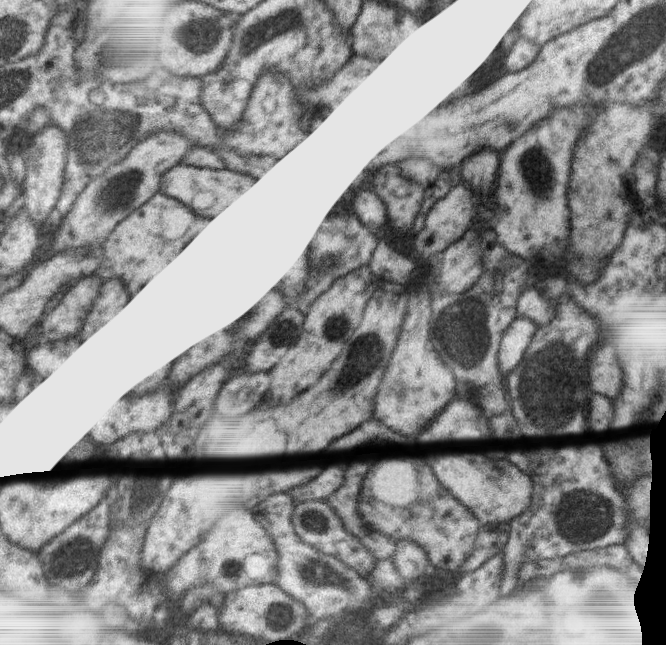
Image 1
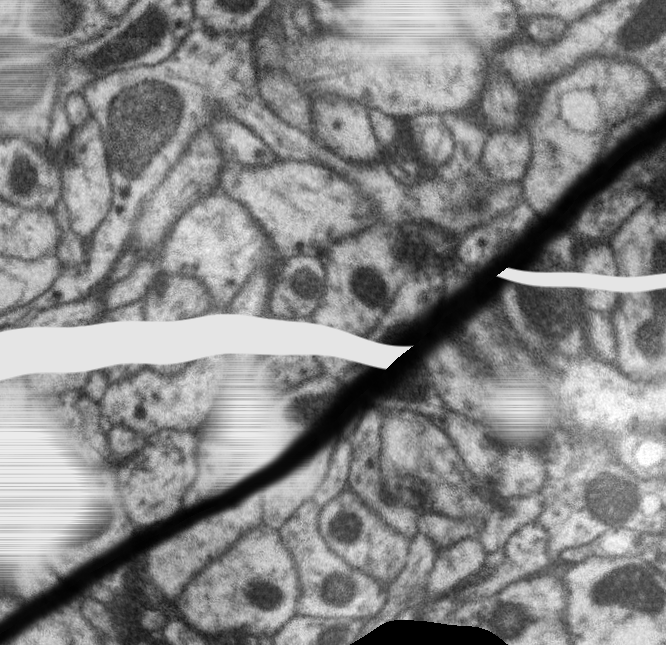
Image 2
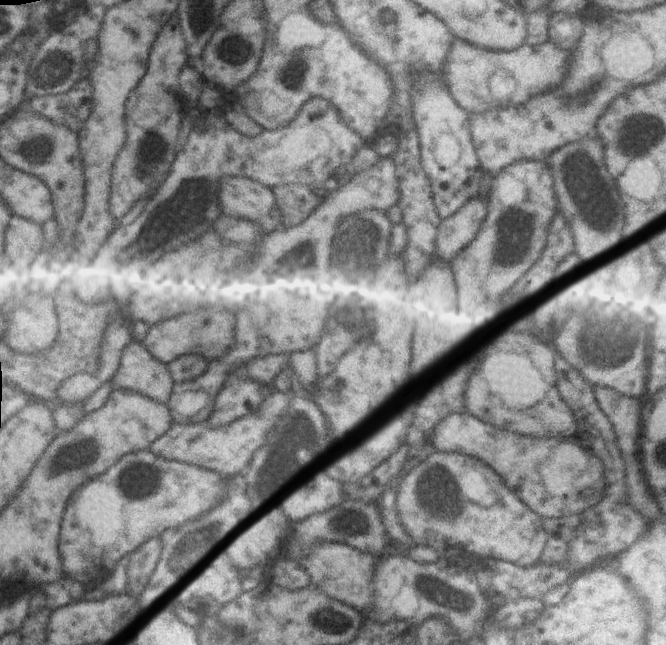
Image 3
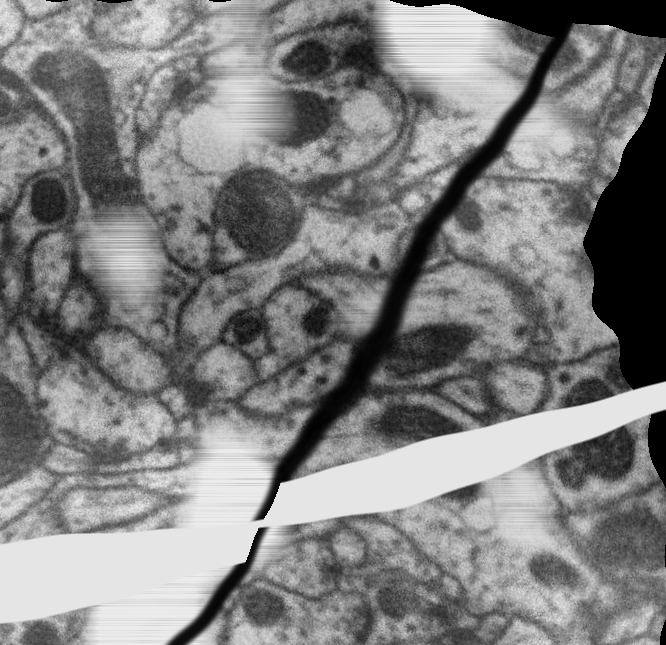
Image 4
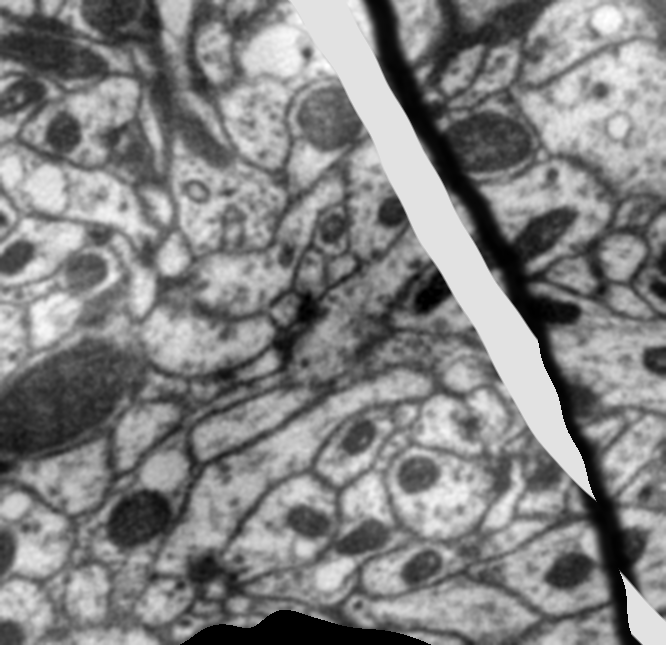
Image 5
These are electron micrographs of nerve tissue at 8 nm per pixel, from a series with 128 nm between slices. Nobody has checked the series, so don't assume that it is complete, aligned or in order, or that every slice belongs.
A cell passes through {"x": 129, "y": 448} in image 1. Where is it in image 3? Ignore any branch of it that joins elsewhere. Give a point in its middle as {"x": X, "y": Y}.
{"x": 227, "y": 449}

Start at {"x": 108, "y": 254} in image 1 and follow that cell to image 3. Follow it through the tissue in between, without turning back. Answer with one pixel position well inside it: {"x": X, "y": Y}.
{"x": 286, "y": 307}

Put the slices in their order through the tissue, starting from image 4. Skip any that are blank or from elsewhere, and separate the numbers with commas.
4, 5, 2, 1, 3

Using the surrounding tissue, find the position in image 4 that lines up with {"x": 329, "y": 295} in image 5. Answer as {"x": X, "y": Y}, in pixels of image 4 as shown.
{"x": 234, "y": 401}

